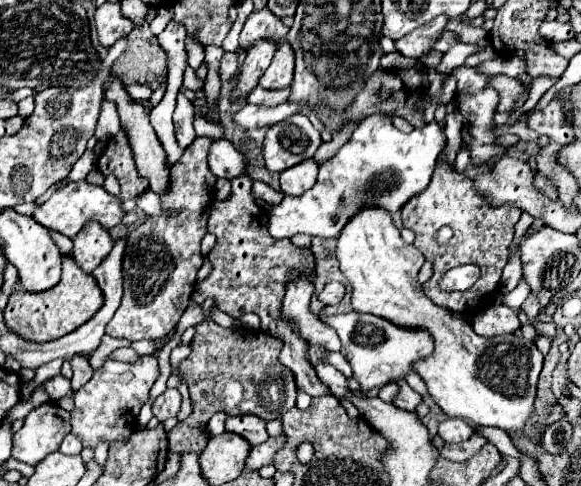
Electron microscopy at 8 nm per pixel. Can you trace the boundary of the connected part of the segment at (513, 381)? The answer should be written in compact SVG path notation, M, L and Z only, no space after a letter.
M367 208L367 210L361 210L357 216L353 216L339 236L337 260L341 264L341 272L353 284L351 300L357 312L375 314L379 318L393 322L399 328L425 330L433 338L433 344L435 344L433 354L429 358L423 358L421 362L415 362L413 370L419 378L425 380L433 402L439 406L439 410L445 416L463 418L479 426L495 426L505 432L515 432L525 426L525 420L529 418L533 410L537 380L543 366L543 354L537 350L535 342L525 342L521 334L483 338L473 332L473 326L469 322L453 316L444 308L428 307L435 304L423 294L423 286L417 280L419 268L423 266L423 254L415 246L403 242L387 210Z

